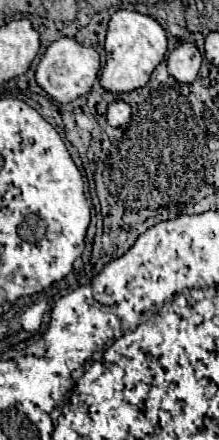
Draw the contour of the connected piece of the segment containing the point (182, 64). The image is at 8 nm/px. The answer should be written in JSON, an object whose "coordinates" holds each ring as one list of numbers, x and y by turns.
{"coordinates":[[183,42,179,44,167,60,167,70,175,80,179,82,193,82,197,78,199,66,201,66,201,52,193,42]]}

